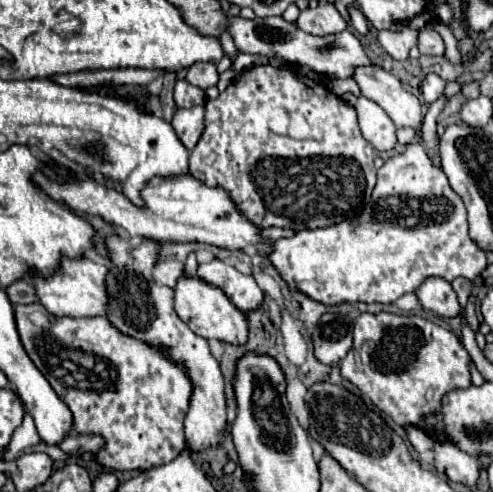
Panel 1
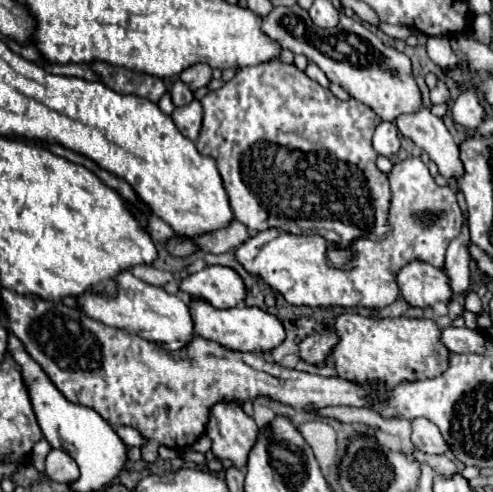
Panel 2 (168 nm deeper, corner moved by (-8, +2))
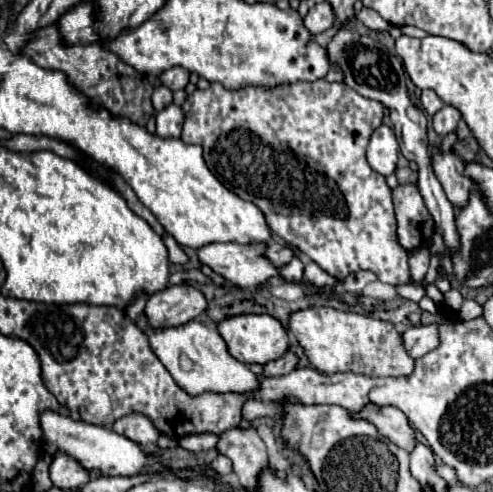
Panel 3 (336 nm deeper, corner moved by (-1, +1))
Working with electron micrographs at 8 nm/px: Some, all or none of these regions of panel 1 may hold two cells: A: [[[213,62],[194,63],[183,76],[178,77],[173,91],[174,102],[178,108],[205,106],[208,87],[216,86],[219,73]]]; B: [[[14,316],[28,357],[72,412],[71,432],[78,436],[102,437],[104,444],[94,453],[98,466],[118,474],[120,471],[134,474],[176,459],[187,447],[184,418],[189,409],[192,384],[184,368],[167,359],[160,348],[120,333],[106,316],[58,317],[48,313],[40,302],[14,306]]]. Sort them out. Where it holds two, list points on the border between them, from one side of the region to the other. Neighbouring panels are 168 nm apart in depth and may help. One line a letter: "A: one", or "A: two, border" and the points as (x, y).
A: two, border (183, 75), (190, 83), (204, 90)
B: one

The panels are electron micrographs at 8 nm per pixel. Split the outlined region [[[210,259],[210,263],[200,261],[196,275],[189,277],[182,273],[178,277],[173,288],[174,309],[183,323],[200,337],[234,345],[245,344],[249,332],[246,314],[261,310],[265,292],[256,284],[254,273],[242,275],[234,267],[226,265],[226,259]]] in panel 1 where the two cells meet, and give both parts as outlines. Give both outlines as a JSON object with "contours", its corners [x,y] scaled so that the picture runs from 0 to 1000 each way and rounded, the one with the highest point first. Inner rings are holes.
{"contours":[[[[426,526],[426,535],[406,530],[398,561],[450,587],[475,622],[495,638],[529,630],[538,593],[519,577],[515,555],[491,559],[475,543],[458,539],[458,526]]],[[[373,555],[361,563],[351,585],[355,596],[355,632],[379,665],[416,689],[444,689],[446,695],[497,699],[505,675],[505,657],[499,638],[475,622],[450,587],[420,575],[414,567],[377,561]]]]}

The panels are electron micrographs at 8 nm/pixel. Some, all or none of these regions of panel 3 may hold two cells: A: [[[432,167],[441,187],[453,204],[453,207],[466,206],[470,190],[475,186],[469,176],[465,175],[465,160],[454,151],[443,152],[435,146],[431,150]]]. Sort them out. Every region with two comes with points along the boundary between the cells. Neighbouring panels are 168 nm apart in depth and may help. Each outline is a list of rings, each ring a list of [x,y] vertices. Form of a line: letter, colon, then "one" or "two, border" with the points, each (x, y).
A: one

